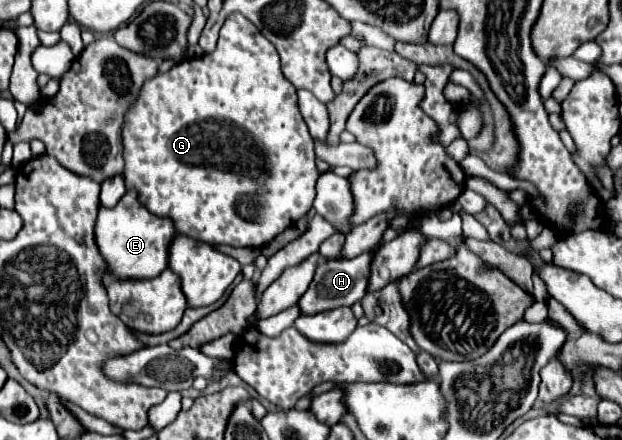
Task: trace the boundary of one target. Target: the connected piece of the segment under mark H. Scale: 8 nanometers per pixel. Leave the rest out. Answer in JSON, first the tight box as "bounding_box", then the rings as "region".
{"bounding_box":[298,249,374,315],"region":[[[374,249],[368,253],[362,253],[358,257],[352,257],[352,259],[336,259],[336,261],[322,259],[318,263],[316,275],[314,275],[308,291],[298,301],[302,313],[314,315],[314,313],[336,309],[336,307],[352,307],[356,301],[360,301],[368,291],[368,269],[370,269],[370,261],[372,261],[372,253],[374,253]]]}

